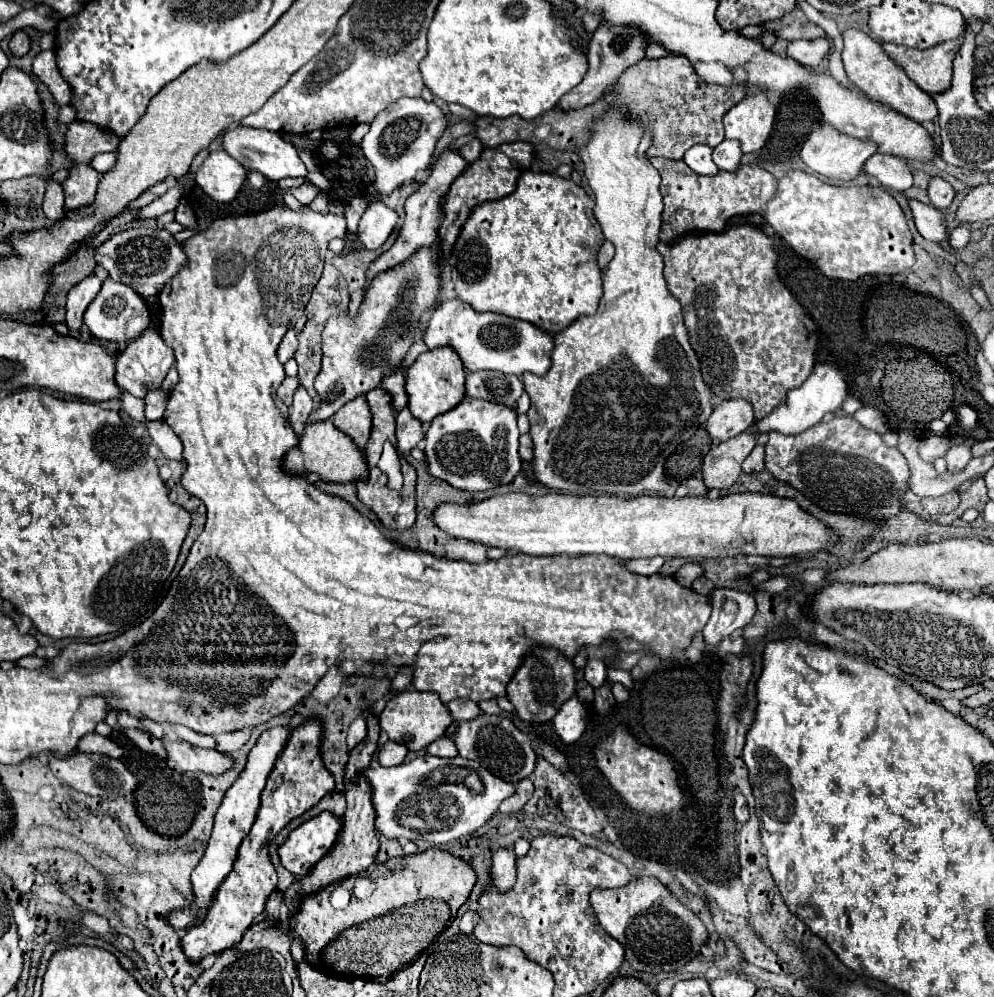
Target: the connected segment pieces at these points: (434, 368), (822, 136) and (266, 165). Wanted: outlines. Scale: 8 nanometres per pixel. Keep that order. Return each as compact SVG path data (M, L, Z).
M436 348L420 354L416 362L406 370L406 394L408 408L420 422L430 422L436 416L450 412L464 400L464 368L462 360L454 356L450 348Z
M822 124L816 130L812 130L812 134L806 138L800 150L800 158L808 168L812 168L818 174L848 182L862 172L864 162L876 152L878 152L878 144L874 144L872 140L858 140L854 136L846 136L844 132L838 132L836 128L830 128L828 124Z
M244 126L226 130L224 150L232 158L236 158L246 170L258 170L260 174L264 174L268 180L274 180L274 182L288 176L306 176L306 166L300 160L296 148L284 142L276 132L270 132L270 130L254 130L254 128L244 128Z

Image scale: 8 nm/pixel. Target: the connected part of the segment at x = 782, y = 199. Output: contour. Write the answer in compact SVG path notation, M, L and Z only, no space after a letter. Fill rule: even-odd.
M788 170L784 178L778 180L778 188L776 188L776 196L774 200L770 200L768 208L766 208L766 220L768 224L776 230L776 234L780 234L786 244L802 258L806 258L814 268L818 268L818 272L830 280L848 280L848 282L854 282L858 278L864 278L864 276L890 276L890 274L896 274L896 272L902 272L902 270L908 270L912 264L914 264L914 250L912 250L912 234L908 230L908 224L906 224L906 216L900 208L900 204L880 186L830 186L830 184L824 184L820 182L816 176L804 172L804 170Z

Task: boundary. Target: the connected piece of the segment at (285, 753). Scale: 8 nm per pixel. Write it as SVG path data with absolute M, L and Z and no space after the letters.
M308 720L302 724L294 734L290 736L286 748L282 750L280 758L274 764L272 774L268 776L266 788L262 790L262 804L256 814L256 822L242 840L238 850L238 860L234 860L232 872L226 876L222 886L218 888L218 894L214 898L212 908L208 910L204 922L188 928L188 932L182 936L182 952L190 962L200 962L202 958L210 954L224 952L228 948L234 948L244 932L252 926L254 918L260 918L264 912L266 898L276 888L276 872L268 856L268 844L270 840L296 816L304 814L308 808L318 804L318 800L334 790L334 778L324 768L324 762L320 758L320 742L322 738L322 726L318 720Z

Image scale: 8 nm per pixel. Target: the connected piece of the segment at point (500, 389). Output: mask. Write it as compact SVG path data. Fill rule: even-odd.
M474 372L466 376L466 396L470 398L480 398L480 400L488 400L494 404L514 408L522 392L524 392L524 386L518 376L506 376L502 372Z

